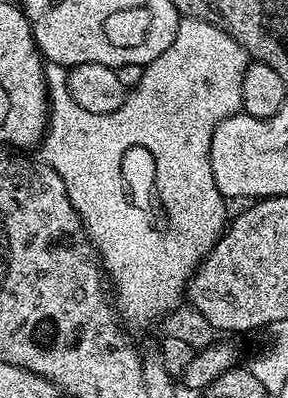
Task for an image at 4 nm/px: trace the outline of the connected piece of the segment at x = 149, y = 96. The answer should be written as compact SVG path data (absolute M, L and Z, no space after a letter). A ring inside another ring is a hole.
M180 18L179 28L173 37L173 45L169 45L169 49L165 49L165 53L161 53L161 57L157 57L153 62L148 63L141 73L141 81L136 87L130 88L127 93L127 100L121 105L121 109L117 109L113 113L89 113L85 109L81 109L81 105L77 105L77 101L73 101L73 97L67 88L67 71L60 67L58 63L47 63L45 70L47 73L47 82L49 87L49 118L47 121L47 134L43 136L41 144L42 162L47 163L61 177L61 181L65 181L65 189L69 193L69 201L73 205L73 209L79 214L82 230L87 230L90 242L93 244L104 272L107 274L108 280L115 287L115 304L122 320L128 325L147 325L159 318L163 313L171 312L182 300L186 294L187 285L195 274L196 269L200 266L205 256L212 251L213 245L219 240L219 236L225 230L225 224L228 222L227 215L228 204L223 198L223 194L217 189L217 181L213 181L213 169L211 168L211 142L213 141L213 133L215 127L222 119L231 119L240 114L242 108L242 79L245 77L246 69L249 64L249 56L243 50L241 45L237 45L237 41L229 33L225 33L221 29L217 29L213 25L209 25L204 19ZM130 146L145 146L153 153L153 160L156 161L156 188L157 199L167 206L167 215L165 217L165 229L155 229L151 224L141 216L141 213L131 204L127 190L122 181L121 175L121 157L125 154L125 149Z

